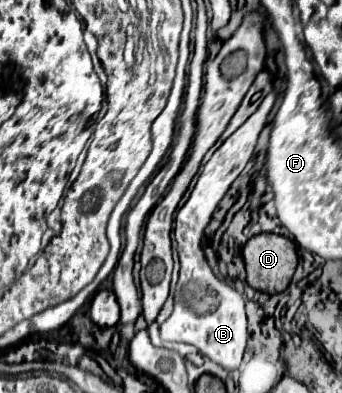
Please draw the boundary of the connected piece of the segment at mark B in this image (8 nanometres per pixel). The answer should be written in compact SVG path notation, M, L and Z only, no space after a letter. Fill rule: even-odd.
M270 92L260 108L232 134L228 136L222 146L212 154L212 158L202 166L202 172L198 176L198 182L188 198L188 202L178 210L174 220L174 238L178 242L178 256L180 256L180 278L174 292L174 312L170 318L160 326L162 340L168 342L184 342L192 344L200 350L200 354L208 356L212 362L220 364L224 370L232 372L240 366L242 354L247 346L248 330L247 316L244 312L244 296L238 294L232 286L220 282L202 252L202 234L206 224L210 222L210 216L230 184L238 178L238 174L244 170L246 162L252 158L256 138L260 130L266 126L268 114L274 106L276 94Z

